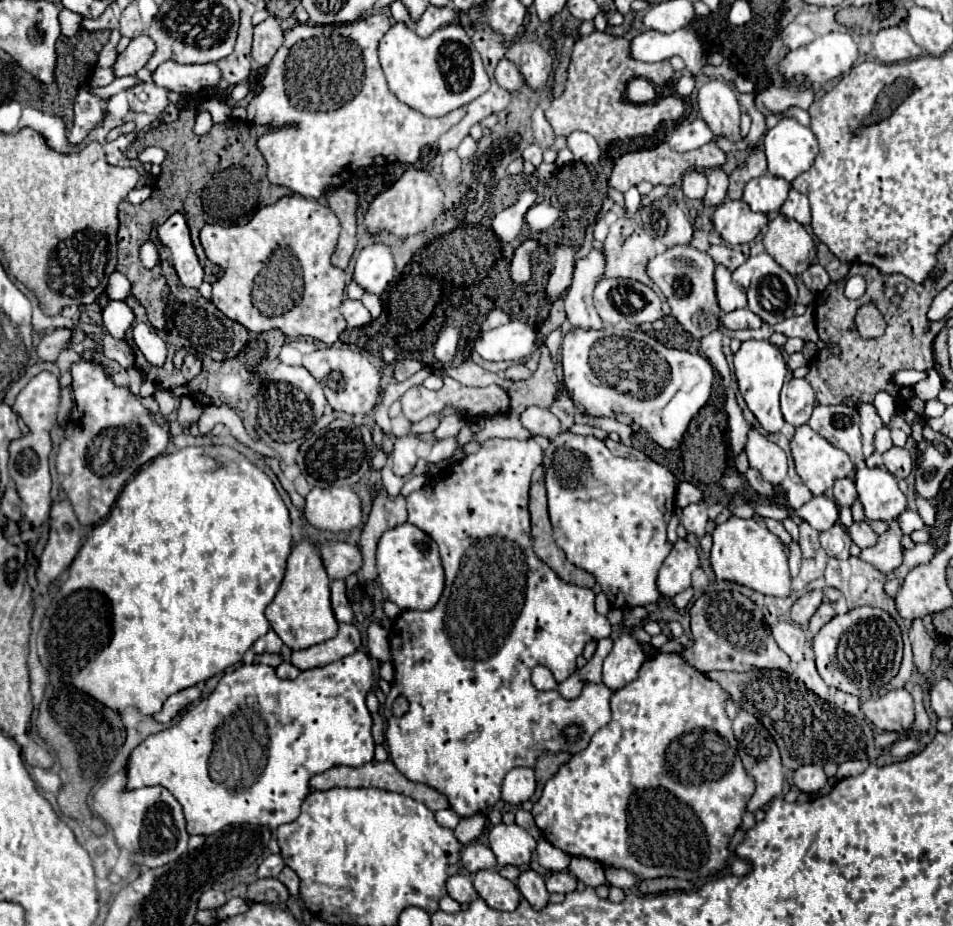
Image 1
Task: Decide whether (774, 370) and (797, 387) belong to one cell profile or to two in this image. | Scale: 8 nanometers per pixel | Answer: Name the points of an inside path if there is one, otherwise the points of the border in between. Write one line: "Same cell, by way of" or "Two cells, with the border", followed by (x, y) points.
Two cells, with the border (785, 422), (781, 411), (779, 397), (783, 388), (783, 383), (785, 383), (786, 378), (788, 378), (789, 376)

